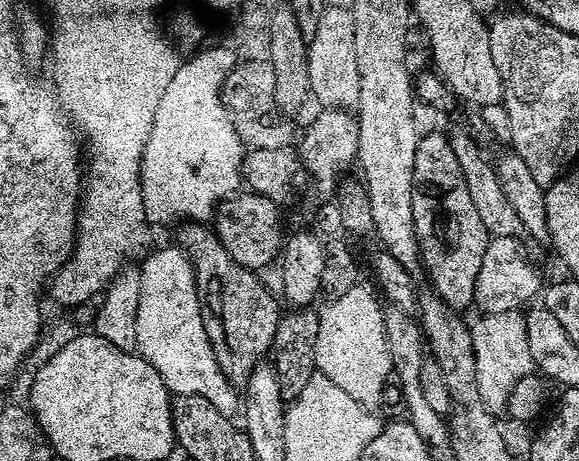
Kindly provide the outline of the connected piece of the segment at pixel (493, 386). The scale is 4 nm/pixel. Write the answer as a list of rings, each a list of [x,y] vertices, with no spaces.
[[[519,311],[499,313],[480,318],[476,327],[470,328],[475,364],[477,365],[477,389],[484,407],[492,413],[506,412],[515,386],[532,374],[535,362],[529,351],[527,321]]]

